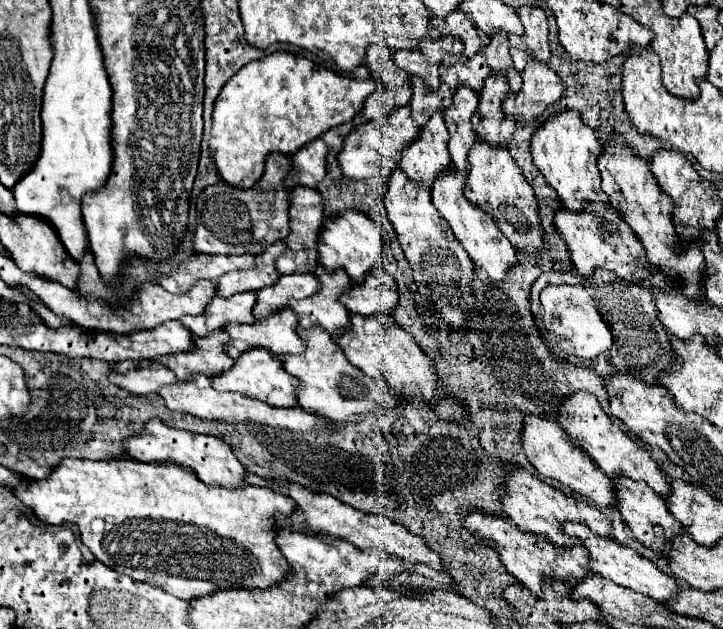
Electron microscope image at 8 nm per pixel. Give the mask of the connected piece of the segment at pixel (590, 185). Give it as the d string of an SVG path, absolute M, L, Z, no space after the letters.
M563 111L545 119L533 133L531 155L533 155L533 165L557 191L561 203L567 209L581 211L583 201L609 203L607 195L601 191L601 175L597 169L601 143L597 141L593 129L583 123L579 111Z

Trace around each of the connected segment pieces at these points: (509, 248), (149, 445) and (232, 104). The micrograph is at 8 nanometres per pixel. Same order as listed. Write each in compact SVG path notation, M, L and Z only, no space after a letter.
M449 167L449 171L445 171L445 175L437 177L433 181L433 189L431 189L433 191L433 205L443 215L443 219L451 225L455 237L459 239L463 249L469 253L475 267L483 269L493 281L501 281L501 279L505 279L507 271L513 265L517 265L515 247L509 243L509 239L505 239L505 235L501 235L501 229L497 227L497 223L493 223L489 213L481 211L479 207L473 207L473 203L469 203L465 199L463 187L465 187L467 173L469 171L453 171L453 167Z
M153 417L145 423L143 431L135 437L125 439L125 453L135 461L159 461L159 463L177 463L191 467L205 483L209 485L221 485L221 487L243 487L247 485L247 471L245 467L235 459L229 445L217 437L181 431L167 427L161 419Z
M287 51L247 63L225 83L213 109L209 149L221 179L233 187L253 187L263 175L267 153L293 155L331 127L351 121L373 91L373 79L349 79L315 69L309 59Z

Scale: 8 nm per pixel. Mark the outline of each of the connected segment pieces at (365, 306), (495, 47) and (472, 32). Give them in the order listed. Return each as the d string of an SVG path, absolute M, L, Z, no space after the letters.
M373 267L369 275L365 275L363 283L351 285L345 295L339 295L339 299L349 313L391 315L399 303L397 283L383 267Z
M497 31L495 35L491 35L489 45L485 45L483 49L485 49L485 57L487 57L491 71L497 75L503 75L507 79L509 87L513 91L519 91L521 89L521 73L513 67L505 31Z
M453 11L453 15L447 17L431 17L431 25L443 33L443 35L455 35L463 41L463 57L473 57L473 53L481 47L479 31L473 27L471 19L463 11Z

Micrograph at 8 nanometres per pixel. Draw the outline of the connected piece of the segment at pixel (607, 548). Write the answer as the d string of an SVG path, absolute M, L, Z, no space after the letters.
M563 523L563 531L569 537L581 539L581 545L585 545L585 549L589 551L589 561L591 561L589 567L593 573L599 573L599 575L615 581L617 585L623 585L623 587L629 587L643 595L649 595L657 603L663 603L669 599L671 593L677 593L677 583L673 577L659 571L653 561L639 555L635 549L617 543L613 537L601 537L601 535L593 533L587 525L581 525L581 523Z

